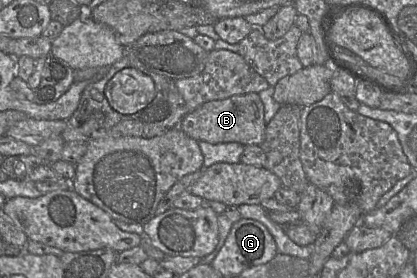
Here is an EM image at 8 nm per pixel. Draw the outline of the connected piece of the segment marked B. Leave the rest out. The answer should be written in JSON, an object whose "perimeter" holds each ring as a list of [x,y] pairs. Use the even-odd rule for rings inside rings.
{"perimeter":[[[258,93],[233,95],[222,100],[208,101],[188,112],[178,126],[189,137],[211,144],[237,142],[260,145],[265,137],[264,105]]]}

